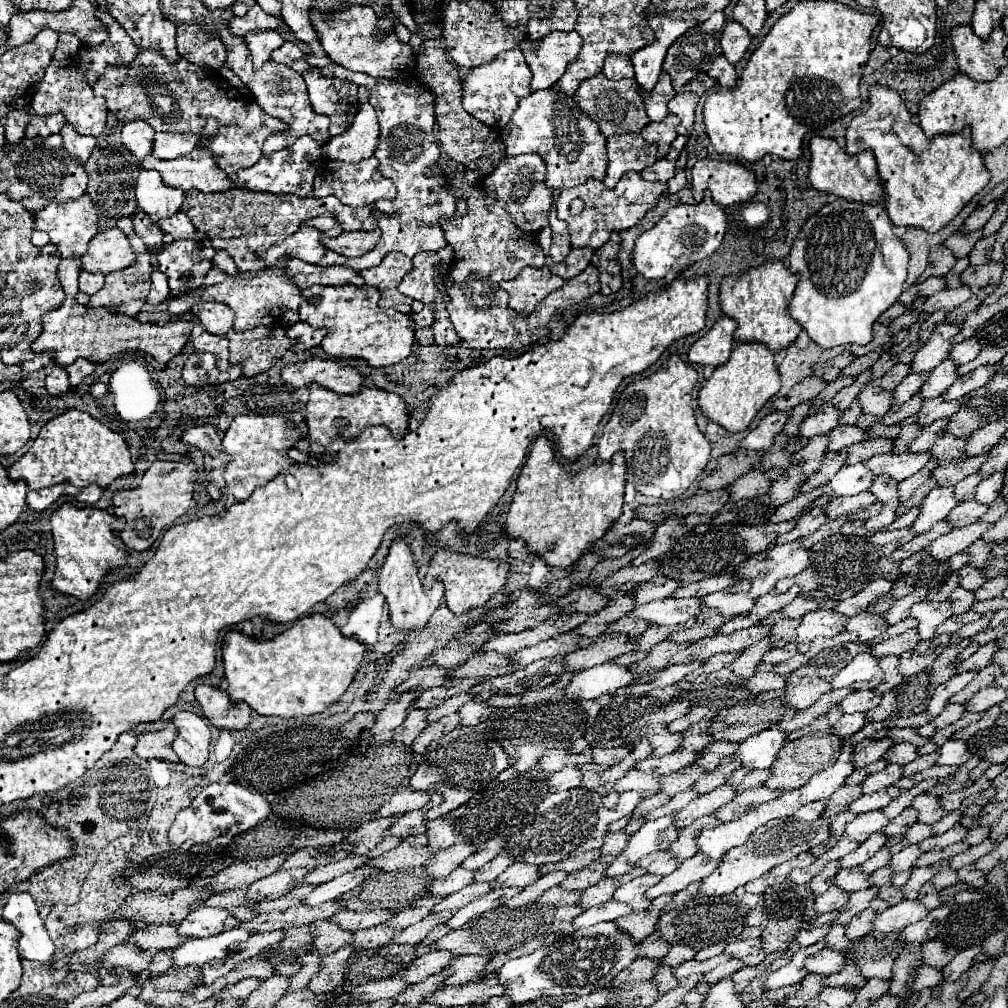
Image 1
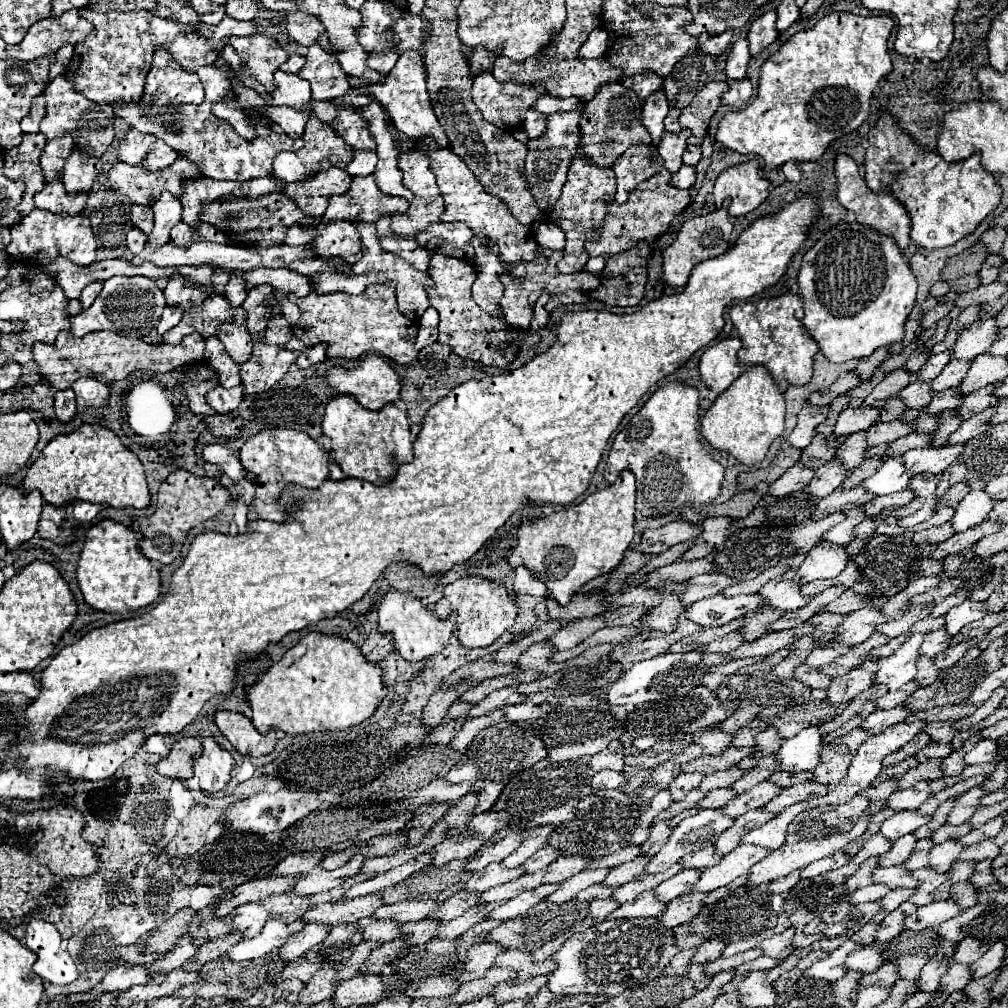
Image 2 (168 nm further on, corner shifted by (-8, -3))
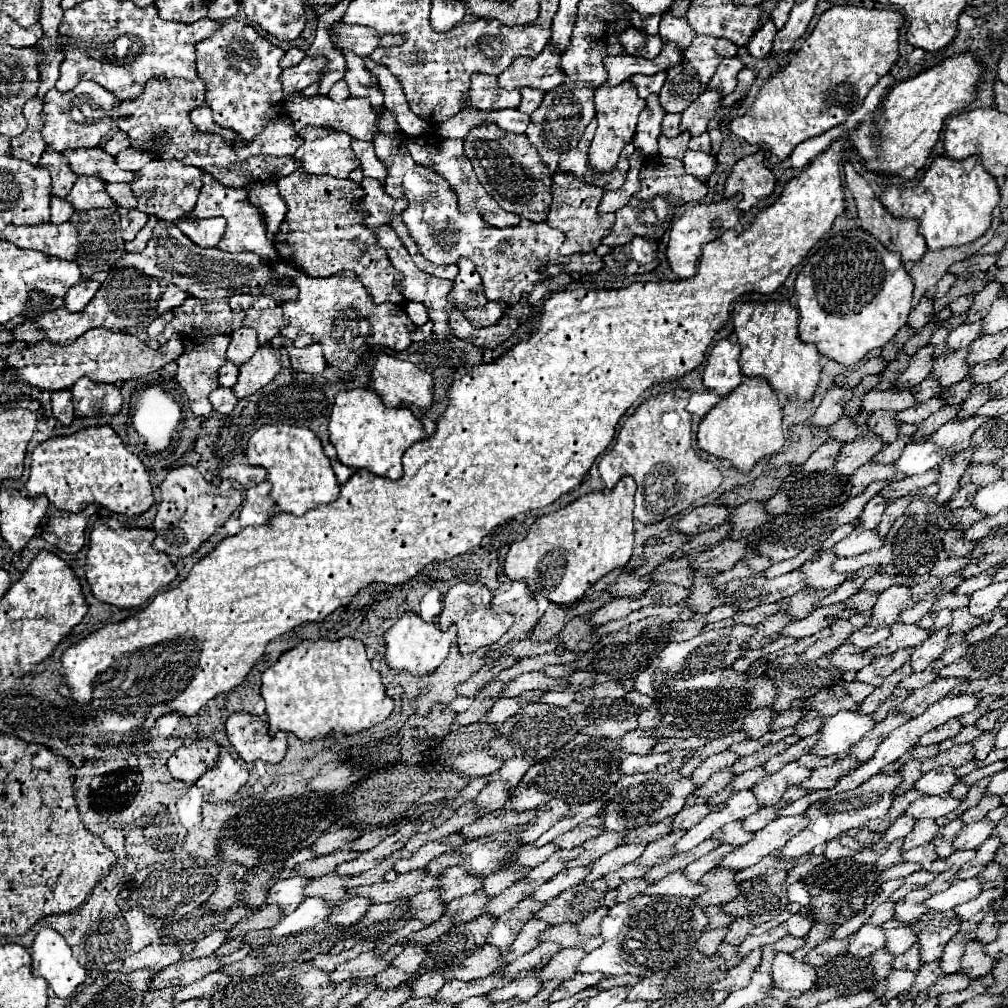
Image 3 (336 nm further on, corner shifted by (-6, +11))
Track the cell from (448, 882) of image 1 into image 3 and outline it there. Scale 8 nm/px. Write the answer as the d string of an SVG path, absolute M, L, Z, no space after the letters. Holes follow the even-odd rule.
M523 844L521 846L521 854L517 856L517 864L525 866L525 868L535 868L537 864L545 862L557 850L559 850L557 844L547 844L543 848L537 848L535 844Z

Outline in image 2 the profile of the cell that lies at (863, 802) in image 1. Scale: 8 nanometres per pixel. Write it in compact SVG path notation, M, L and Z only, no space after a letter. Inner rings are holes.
M921 782L919 788L907 788L907 790L897 790L897 792L893 792L893 794L887 798L885 806L887 806L887 808L893 808L893 810L897 810L897 812L899 812L899 810L915 810L921 802L927 800L929 794L931 794L931 792L929 792L927 782Z

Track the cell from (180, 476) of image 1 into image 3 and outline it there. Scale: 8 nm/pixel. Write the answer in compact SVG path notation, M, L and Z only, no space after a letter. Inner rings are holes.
M193 466L173 468L163 480L163 500L157 506L157 516L153 522L153 530L157 532L153 546L161 552L167 552L169 556L191 556L217 532L217 528L227 522L227 518L241 504L243 496L239 490L223 490L219 486L213 486Z

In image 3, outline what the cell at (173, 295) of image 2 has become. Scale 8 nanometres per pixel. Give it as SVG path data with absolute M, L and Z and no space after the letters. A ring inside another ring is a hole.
M169 286L169 288L163 292L163 296L161 296L161 304L157 306L155 314L161 316L161 314L165 314L165 312L177 308L177 306L181 306L181 304L187 300L187 296L189 296L189 294L185 294L181 288L177 288L177 286Z

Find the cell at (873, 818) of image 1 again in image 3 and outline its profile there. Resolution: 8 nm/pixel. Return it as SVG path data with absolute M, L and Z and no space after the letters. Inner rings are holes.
M923 796L921 800L913 802L907 810L905 816L913 816L913 818L941 818L949 812L953 812L955 808L961 806L961 798L953 798L953 796Z

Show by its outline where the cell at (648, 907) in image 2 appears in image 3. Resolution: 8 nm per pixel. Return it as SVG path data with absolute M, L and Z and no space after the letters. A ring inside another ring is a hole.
M675 872L675 874L669 874L665 876L663 880L655 882L653 886L649 886L645 890L645 894L661 894L661 896L699 896L707 890L707 886L699 884L699 882L691 882L685 874L681 872Z

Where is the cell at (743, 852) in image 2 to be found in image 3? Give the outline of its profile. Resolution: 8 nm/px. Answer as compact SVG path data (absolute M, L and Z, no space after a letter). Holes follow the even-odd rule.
M805 814L781 816L781 818L773 820L769 826L765 826L763 830L759 830L751 842L747 842L745 846L741 846L741 848L733 850L729 856L725 856L721 866L731 868L731 870L741 870L741 868L753 866L761 858L777 854L807 824L809 824L809 820L805 818Z

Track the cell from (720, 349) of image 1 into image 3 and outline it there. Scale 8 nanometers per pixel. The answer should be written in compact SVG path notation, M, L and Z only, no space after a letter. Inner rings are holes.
M721 340L713 346L707 368L703 374L703 382L707 390L713 390L717 396L731 394L741 382L741 370L739 370L739 346L731 340Z

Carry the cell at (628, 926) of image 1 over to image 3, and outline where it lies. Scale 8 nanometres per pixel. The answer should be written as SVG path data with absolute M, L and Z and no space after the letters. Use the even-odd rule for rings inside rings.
M717 868L717 870L713 870L713 874L707 874L705 878L701 878L699 882L707 886L707 892L697 896L695 902L701 902L705 906L713 906L713 904L731 902L733 898L741 896L739 882L735 880L735 874L737 874L735 870Z

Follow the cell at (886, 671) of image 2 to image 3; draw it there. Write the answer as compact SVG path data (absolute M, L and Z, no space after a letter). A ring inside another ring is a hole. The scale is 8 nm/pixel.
M943 610L943 612L937 612L937 618L935 618L935 634L925 640L923 644L919 644L913 652L913 658L911 658L911 666L915 672L923 672L927 670L927 666L935 660L939 660L939 656L947 650L947 638L949 638L949 626L953 620L953 612L951 610Z

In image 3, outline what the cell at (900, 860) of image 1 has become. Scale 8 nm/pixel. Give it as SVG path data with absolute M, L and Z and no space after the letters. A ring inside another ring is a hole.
M987 818L981 820L981 822L977 822L977 824L967 824L967 826L963 828L963 832L955 838L953 846L955 846L957 850L979 848L981 842L985 842L985 840L991 836L991 832L993 832L995 826L997 826L997 822L991 822L991 820L987 820Z

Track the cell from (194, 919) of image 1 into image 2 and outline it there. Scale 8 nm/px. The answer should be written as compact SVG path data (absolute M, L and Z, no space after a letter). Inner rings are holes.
M243 904L231 912L233 930L241 932L245 938L253 938L255 934L259 934L261 928L265 926L267 918L269 918L267 910L263 910L257 904Z

